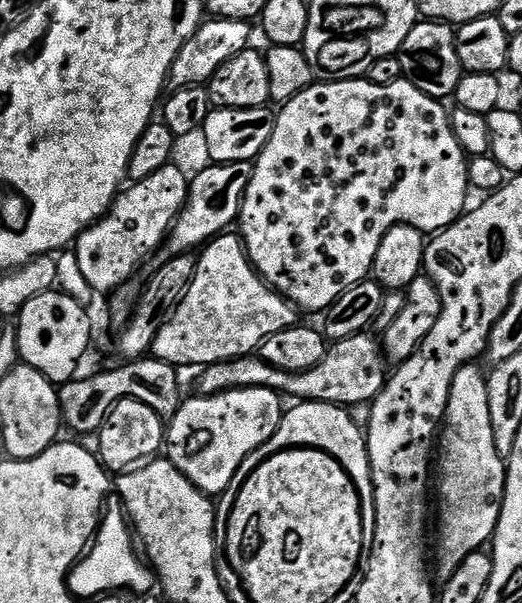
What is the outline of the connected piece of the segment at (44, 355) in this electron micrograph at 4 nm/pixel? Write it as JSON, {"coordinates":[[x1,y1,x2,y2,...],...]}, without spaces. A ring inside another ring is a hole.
{"coordinates":[[54,288,32,296,16,315,19,359,52,383,69,382,79,373,78,361,90,346,90,318,86,310,83,303]]}

